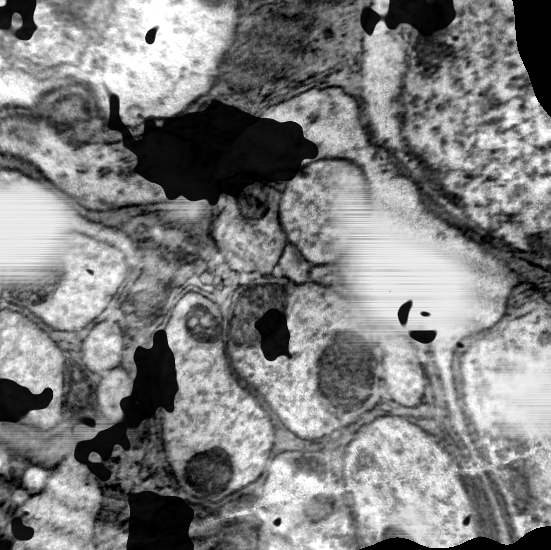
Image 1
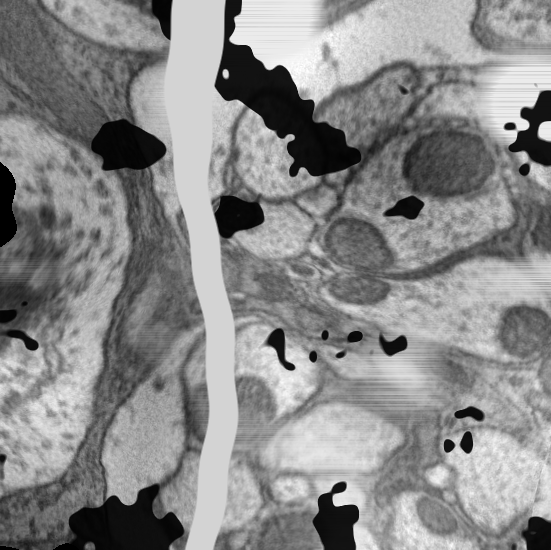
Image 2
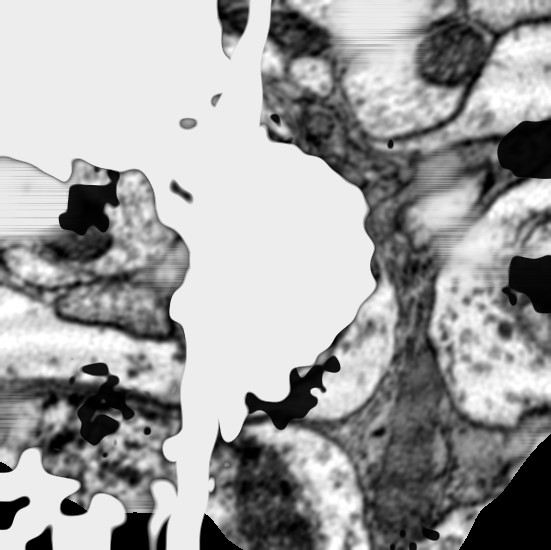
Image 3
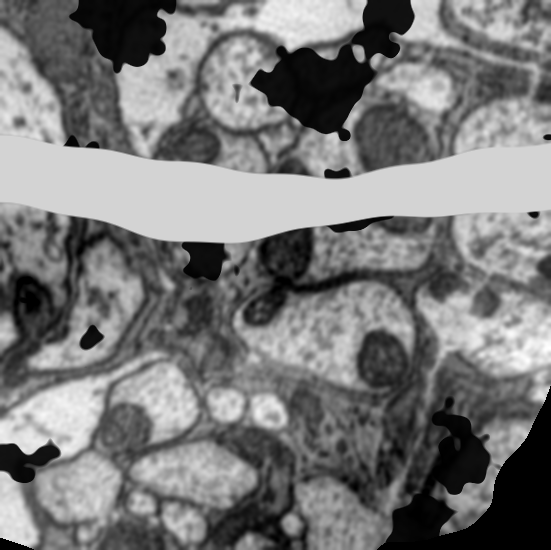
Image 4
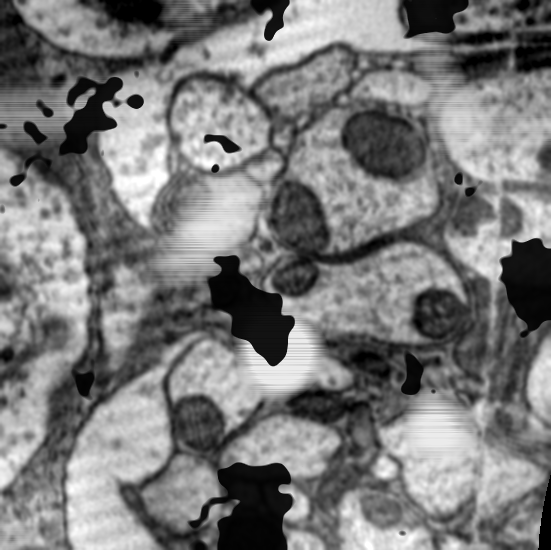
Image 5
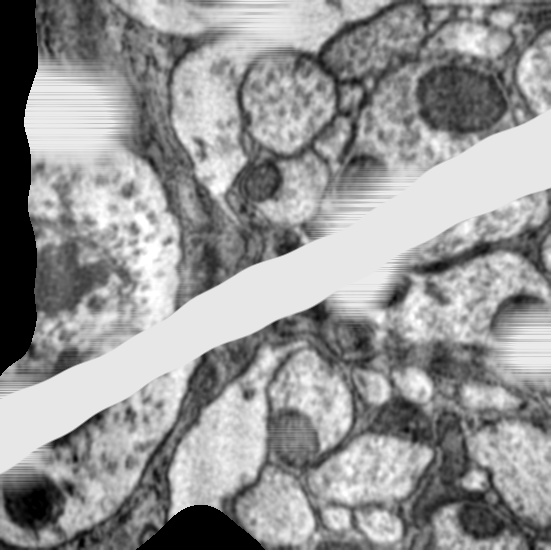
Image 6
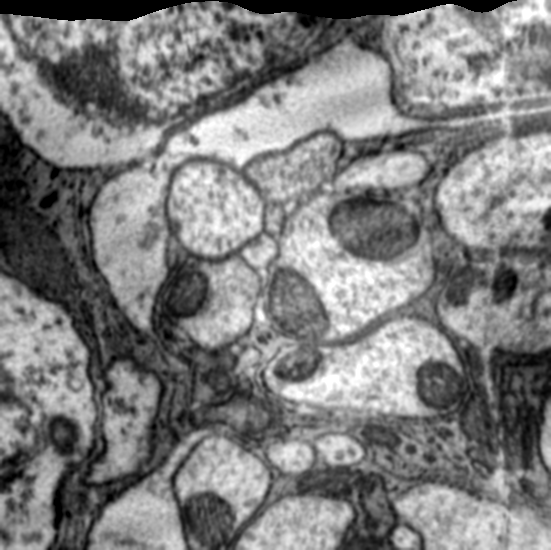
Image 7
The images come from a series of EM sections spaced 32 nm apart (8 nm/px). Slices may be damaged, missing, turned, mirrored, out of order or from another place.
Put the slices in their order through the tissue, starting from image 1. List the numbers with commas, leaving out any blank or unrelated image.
1, 4, 7, 5, 3, 2, 6

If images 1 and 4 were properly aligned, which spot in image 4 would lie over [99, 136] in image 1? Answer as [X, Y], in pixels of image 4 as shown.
[64, 303]

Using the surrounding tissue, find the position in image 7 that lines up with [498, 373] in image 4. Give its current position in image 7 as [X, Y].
[542, 349]

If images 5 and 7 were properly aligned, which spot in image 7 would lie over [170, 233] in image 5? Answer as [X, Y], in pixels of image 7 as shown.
[167, 335]

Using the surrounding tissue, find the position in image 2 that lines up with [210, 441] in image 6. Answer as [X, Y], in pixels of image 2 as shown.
[131, 435]

